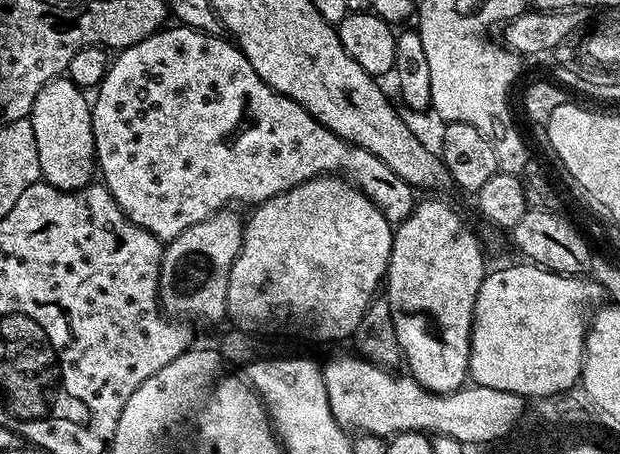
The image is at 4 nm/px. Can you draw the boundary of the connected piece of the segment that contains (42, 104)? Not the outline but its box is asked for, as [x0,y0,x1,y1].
[30,79,97,191]

